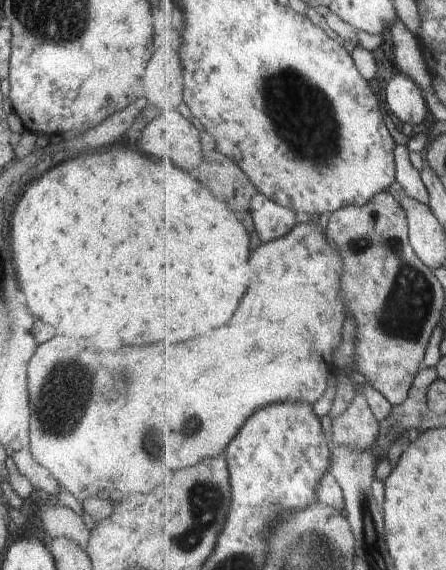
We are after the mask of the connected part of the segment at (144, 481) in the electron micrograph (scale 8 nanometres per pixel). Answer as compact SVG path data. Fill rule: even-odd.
M307 221L300 223L287 234L286 237L276 239L261 245L252 251L252 286L248 288L248 294L244 296L244 306L236 312L236 318L232 318L230 324L212 330L208 336L200 336L188 342L180 344L164 344L154 342L148 346L120 346L114 352L110 350L92 350L86 340L70 340L62 336L54 336L48 342L40 344L36 352L28 360L27 376L27 400L29 452L36 464L48 470L50 476L56 480L62 490L69 492L74 499L84 502L88 498L108 498L108 500L120 500L128 494L146 494L150 492L158 482L164 482L164 478L174 478L174 472L180 468L196 466L198 462L206 458L214 458L225 453L228 446L238 436L244 424L256 410L262 406L271 406L276 402L287 402L288 400L302 400L308 404L316 404L324 394L328 394L328 382L332 382L332 375L336 374L333 366L332 354L336 353L336 338L340 338L340 326L348 319L348 310L344 304L343 290L340 288L340 278L343 272L343 258L340 256L336 246L327 237L327 231L320 228L317 222Z

